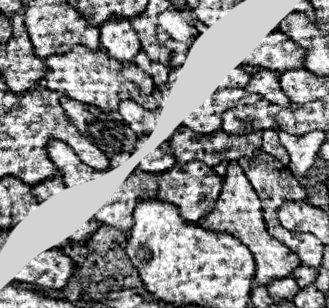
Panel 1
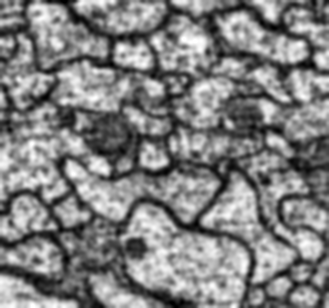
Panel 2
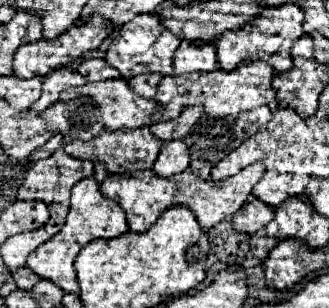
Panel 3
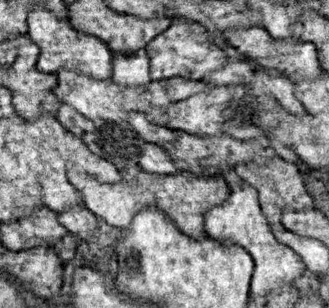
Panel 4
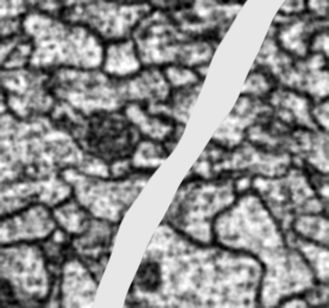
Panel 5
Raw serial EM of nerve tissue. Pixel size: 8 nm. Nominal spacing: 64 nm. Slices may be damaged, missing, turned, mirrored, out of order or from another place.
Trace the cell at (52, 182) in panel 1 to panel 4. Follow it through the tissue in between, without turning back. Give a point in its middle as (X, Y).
(76, 219)

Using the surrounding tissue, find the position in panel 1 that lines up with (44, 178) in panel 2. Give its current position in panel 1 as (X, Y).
(33, 161)

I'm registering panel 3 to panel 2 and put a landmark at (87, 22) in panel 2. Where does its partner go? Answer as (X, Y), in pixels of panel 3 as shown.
(241, 22)

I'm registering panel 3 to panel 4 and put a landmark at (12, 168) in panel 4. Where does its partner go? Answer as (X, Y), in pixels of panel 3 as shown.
(317, 165)

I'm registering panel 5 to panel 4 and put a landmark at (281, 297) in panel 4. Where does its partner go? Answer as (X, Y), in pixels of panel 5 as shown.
(291, 303)

